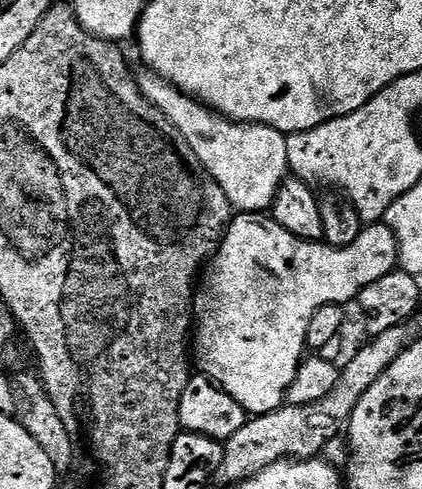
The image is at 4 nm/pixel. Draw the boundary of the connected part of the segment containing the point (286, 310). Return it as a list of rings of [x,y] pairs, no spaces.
[[[239,212],[226,228],[224,239],[220,243],[217,253],[214,254],[209,262],[208,268],[201,274],[200,284],[197,286],[194,295],[194,321],[196,322],[196,332],[192,337],[192,361],[196,366],[197,372],[201,376],[209,377],[216,385],[221,385],[222,389],[240,403],[240,407],[246,409],[247,414],[257,415],[260,413],[271,413],[282,408],[287,400],[292,379],[296,379],[296,371],[304,354],[307,352],[306,336],[308,335],[308,323],[312,323],[312,315],[320,311],[320,307],[325,305],[345,306],[346,301],[353,302],[376,279],[384,279],[384,275],[395,272],[399,268],[398,260],[398,241],[396,235],[385,223],[370,223],[363,228],[361,235],[352,243],[343,249],[337,249],[322,241],[302,241],[296,235],[284,231],[280,223],[274,221],[273,216],[260,213]]]

